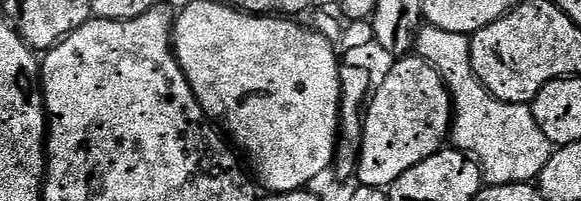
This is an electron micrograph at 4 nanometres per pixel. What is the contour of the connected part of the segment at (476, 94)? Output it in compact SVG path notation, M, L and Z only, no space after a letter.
M423 27L416 41L417 55L429 62L438 73L450 92L452 101L452 144L459 152L467 153L482 165L484 180L487 185L524 184L534 182L541 177L554 155L555 145L540 130L534 117L534 109L529 104L506 104L495 98L476 78L470 61L470 36L464 32L449 32L439 28Z

